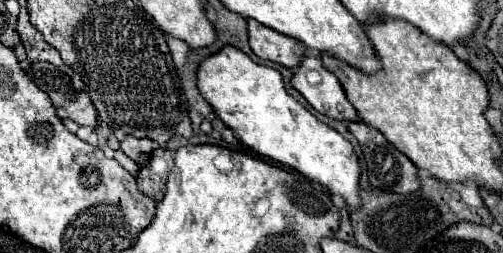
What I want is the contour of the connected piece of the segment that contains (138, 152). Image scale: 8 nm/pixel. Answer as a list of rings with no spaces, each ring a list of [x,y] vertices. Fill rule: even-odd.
[[[125,136],[125,140],[121,142],[121,150],[133,160],[137,162],[139,166],[147,166],[149,164],[149,158],[151,158],[151,152],[155,150],[155,142],[143,138],[133,138],[133,136]]]

